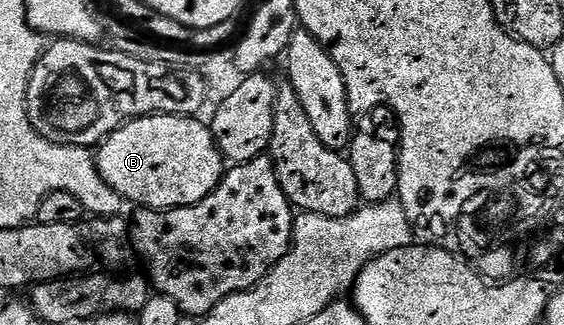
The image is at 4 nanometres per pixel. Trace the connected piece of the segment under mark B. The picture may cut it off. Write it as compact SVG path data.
M143 115L137 119L131 119L128 123L123 123L118 130L113 131L106 139L103 139L96 151L98 160L98 172L108 181L110 188L114 190L115 196L127 199L130 203L138 203L139 208L152 207L156 211L171 211L174 207L195 207L204 197L208 197L217 189L218 183L222 180L224 174L224 160L222 154L218 151L218 146L214 140L209 126L205 122L201 123L201 118L188 115Z

